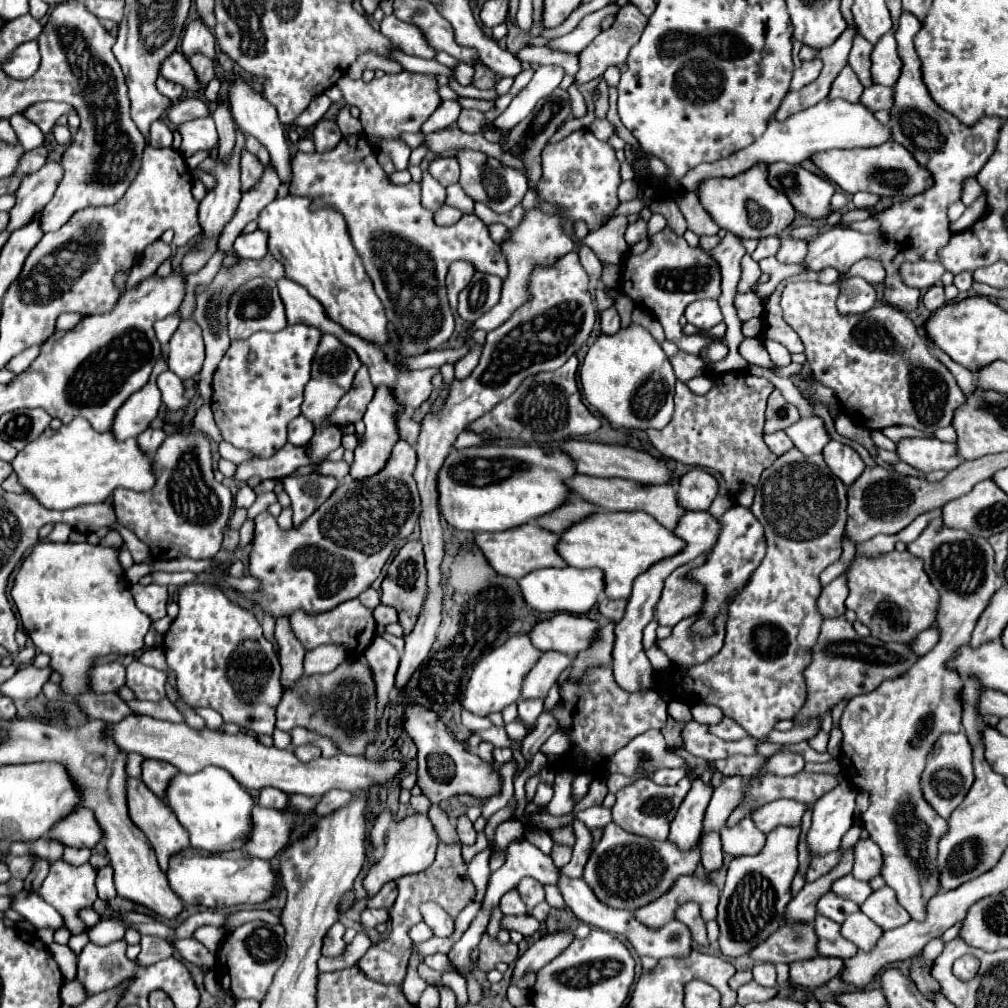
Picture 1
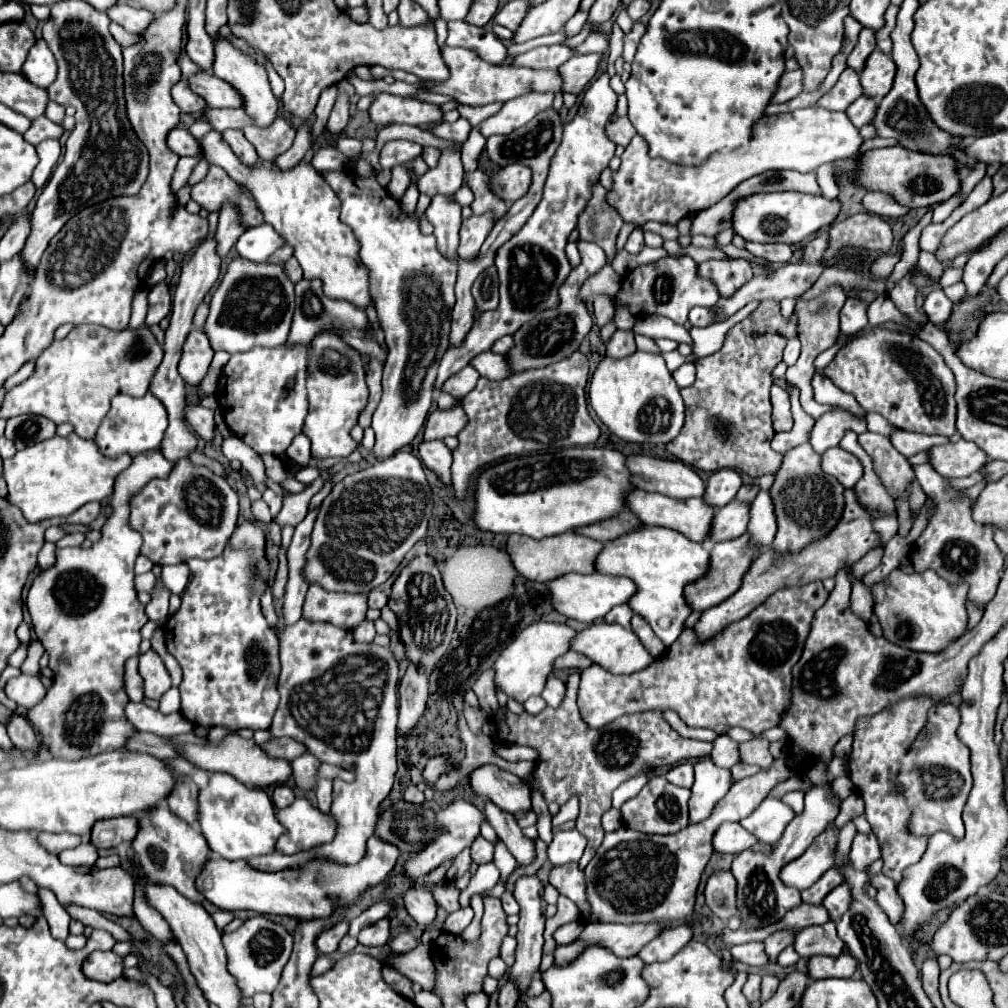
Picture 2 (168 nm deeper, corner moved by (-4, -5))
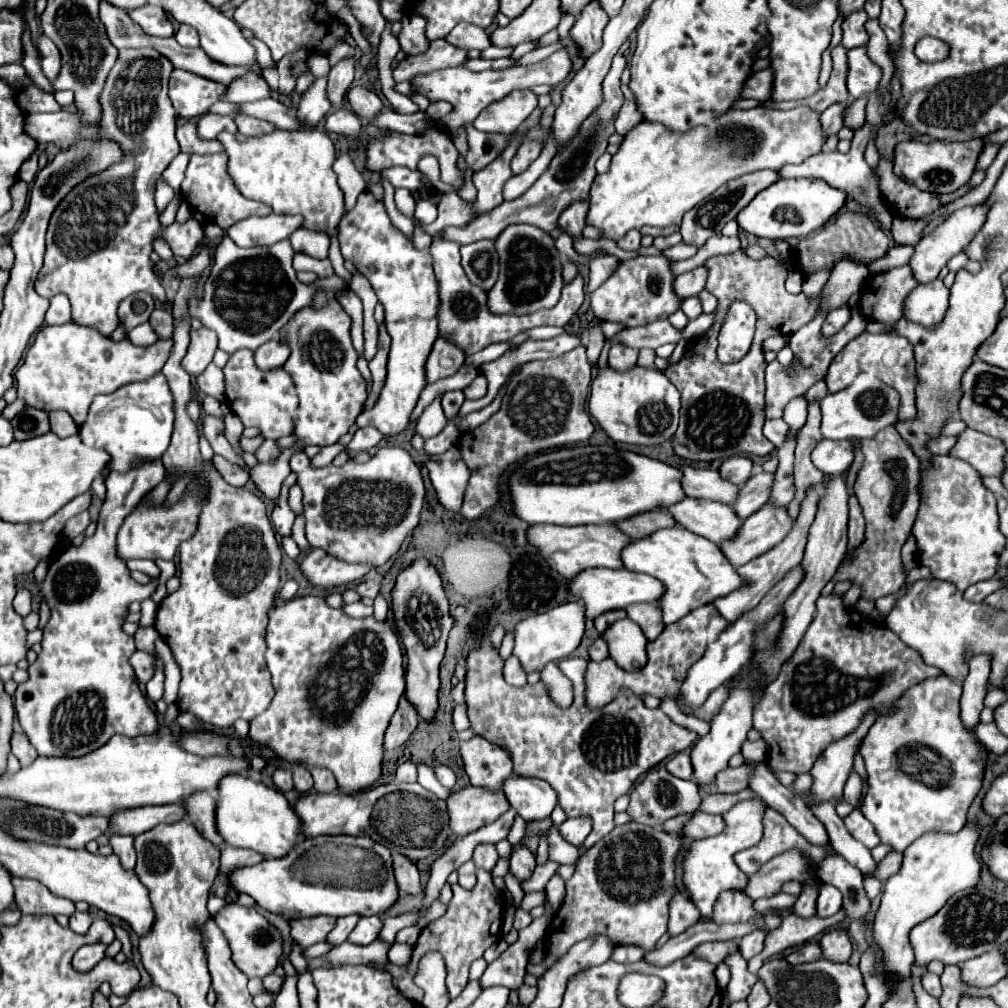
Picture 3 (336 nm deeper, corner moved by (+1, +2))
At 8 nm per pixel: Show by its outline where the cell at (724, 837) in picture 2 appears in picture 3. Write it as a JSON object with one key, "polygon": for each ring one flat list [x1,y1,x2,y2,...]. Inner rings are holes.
{"polygon":[[696,810,696,812,692,812,690,820,684,822,684,826,678,834,684,838,690,838,690,840,698,840,698,838,720,834,720,832,722,832,722,816]]}

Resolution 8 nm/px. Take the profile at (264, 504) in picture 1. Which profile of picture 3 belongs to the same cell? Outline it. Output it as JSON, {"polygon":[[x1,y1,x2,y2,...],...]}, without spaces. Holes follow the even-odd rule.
{"polygon":[[330,298,328,304,322,306,322,308,306,306,306,308,298,310,290,318,290,322,280,330,280,342,290,340,288,342,288,346,290,346,290,358,286,360,286,364,282,368,292,376,294,386,298,390,298,398,300,398,300,404,298,404,296,414,294,414,294,436,298,438,298,442,288,446,288,448,280,448,280,454,278,454,276,460,272,460,272,462,260,462,258,466,254,466,250,470,254,488,266,500,278,498,282,480,288,476,288,462,290,462,290,458,296,452,302,452,306,446,312,446,312,444,318,444,318,446,330,446,330,444,334,444,340,436,344,436,348,432,348,428,356,422,358,414,362,412,362,404,366,402,368,394,366,394,366,380,362,378,360,370,356,368,358,354,356,354,356,350,352,346,352,340,350,340,350,324,352,324,352,318,346,314,346,310,340,306,340,302,336,298],[290,330,296,330,296,338,288,338]]}

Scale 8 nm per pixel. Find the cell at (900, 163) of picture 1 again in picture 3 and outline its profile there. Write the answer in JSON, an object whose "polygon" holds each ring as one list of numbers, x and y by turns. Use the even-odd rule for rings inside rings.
{"polygon":[[974,138,968,142,902,142,896,146,894,152,894,172,914,184,920,190,936,192,936,194,948,194,958,190,960,186,968,184,970,176,974,174,978,156,984,148,982,138]]}

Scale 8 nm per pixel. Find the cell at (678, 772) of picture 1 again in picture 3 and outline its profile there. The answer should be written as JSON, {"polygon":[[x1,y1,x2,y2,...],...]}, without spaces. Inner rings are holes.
{"polygon":[[680,752,676,754,668,764,666,764,666,770,670,774,674,774,676,778,684,778,684,780,690,780,692,778,692,762,690,762,690,754,688,752]]}

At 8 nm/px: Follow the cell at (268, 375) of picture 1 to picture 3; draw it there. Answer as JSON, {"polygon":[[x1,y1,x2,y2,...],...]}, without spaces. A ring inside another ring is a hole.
{"polygon":[[238,350,228,360,224,376,226,376,226,402,232,408,232,412,240,416,246,428,256,426,262,430,262,436,270,440,278,440,282,436,292,434,294,430,292,416,298,406,298,394,294,390,294,382,290,382,290,376,286,372,282,372,280,368,272,372,262,372,254,366,254,356,250,350]]}

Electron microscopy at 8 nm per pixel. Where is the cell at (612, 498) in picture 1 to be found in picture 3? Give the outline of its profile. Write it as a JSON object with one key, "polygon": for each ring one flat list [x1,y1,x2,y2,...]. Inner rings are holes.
{"polygon":[[684,498,678,506,670,506,670,512,680,526,716,544,732,540,744,522,732,506,722,502,698,502,694,498]]}

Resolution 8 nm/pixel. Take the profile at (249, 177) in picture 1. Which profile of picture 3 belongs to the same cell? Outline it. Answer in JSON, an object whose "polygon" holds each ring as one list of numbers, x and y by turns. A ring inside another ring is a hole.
{"polygon":[[204,114,198,124,196,124,198,136,212,140,216,138,220,132,236,132,236,124,232,116,218,116,218,114]]}

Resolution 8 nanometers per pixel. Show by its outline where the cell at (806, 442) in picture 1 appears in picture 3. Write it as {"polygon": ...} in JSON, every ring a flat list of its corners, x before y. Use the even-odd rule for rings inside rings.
{"polygon":[[860,374,848,388,822,398,822,436,830,440,874,438,882,428,892,426,898,420,898,406,900,396,892,386,876,376]]}

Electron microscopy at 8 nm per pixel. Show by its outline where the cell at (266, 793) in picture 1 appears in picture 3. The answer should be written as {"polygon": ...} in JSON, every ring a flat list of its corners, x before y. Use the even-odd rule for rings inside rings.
{"polygon":[[278,768,278,770,274,772,272,780,274,780,274,784,276,784,282,792,292,790,292,770,290,770,290,768]]}

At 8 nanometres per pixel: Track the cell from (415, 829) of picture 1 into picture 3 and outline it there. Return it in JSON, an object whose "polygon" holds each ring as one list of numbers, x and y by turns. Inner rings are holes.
{"polygon":[[478,786,454,792,446,802,450,810,450,832,456,836,466,836,498,820,510,808,502,790,494,792]]}

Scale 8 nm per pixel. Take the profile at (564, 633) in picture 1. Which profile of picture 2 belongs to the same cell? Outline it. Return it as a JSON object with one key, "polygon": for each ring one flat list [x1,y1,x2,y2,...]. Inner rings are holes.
{"polygon":[[597,621,595,625,579,631,571,639,571,651,577,651,577,653,589,657,597,665,603,665,607,671,619,673,619,675,641,671,647,665,651,665,651,661,653,661,653,657,647,653,647,649,643,649,641,641,635,637,635,633,631,633,631,629,623,629,621,625,609,625,603,621]]}

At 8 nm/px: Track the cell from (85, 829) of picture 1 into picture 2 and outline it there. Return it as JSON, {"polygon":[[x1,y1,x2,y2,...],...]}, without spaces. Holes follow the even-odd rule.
{"polygon":[[115,817,97,821,91,829,91,845,97,849,111,849,131,843,135,835,135,817]]}

